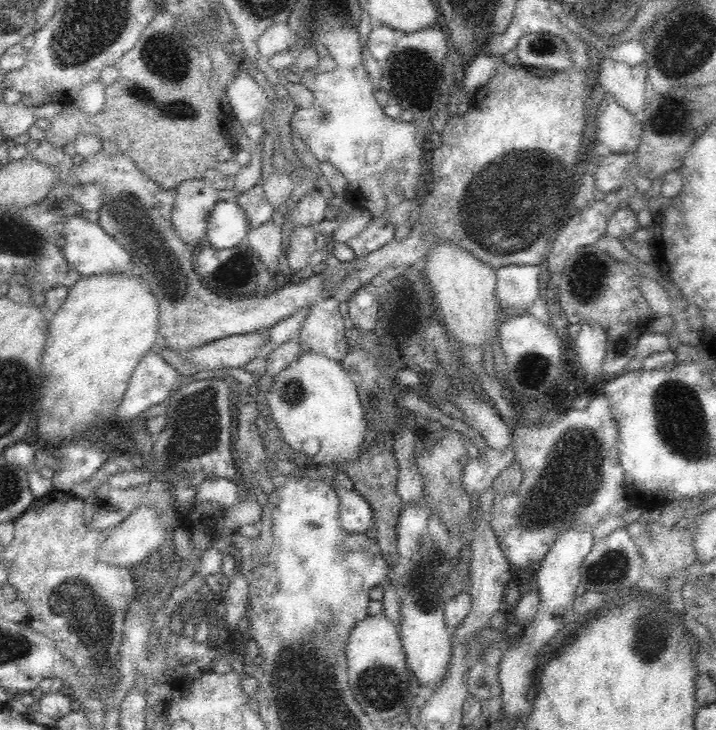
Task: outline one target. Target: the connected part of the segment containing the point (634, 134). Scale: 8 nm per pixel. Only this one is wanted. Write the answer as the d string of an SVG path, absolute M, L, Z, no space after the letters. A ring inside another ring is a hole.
M606 94L598 106L595 121L597 141L610 149L611 154L634 153L642 134L642 118L628 112L612 95Z

